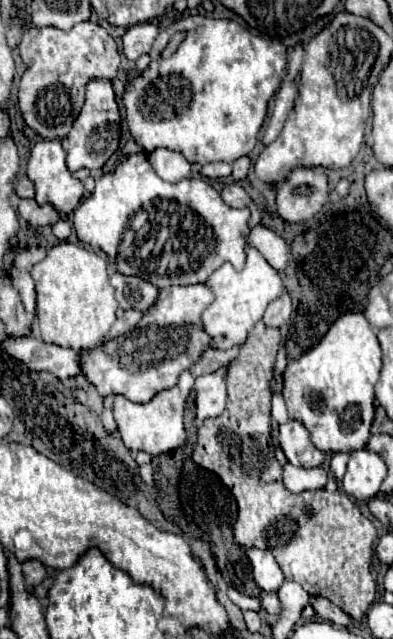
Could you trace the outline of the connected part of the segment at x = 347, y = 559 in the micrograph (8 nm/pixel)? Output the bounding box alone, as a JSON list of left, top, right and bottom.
[193,321,377,623]

